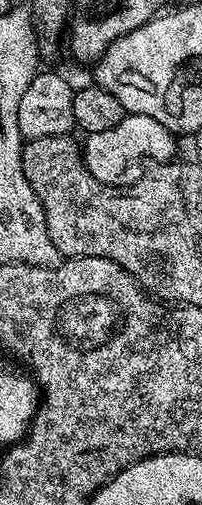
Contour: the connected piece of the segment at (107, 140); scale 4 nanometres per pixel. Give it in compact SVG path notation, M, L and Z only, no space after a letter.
M127 114L120 125L104 129L104 133L86 135L82 146L82 157L87 171L104 185L117 186L121 182L136 181L155 165L165 165L175 158L175 132L162 124L162 120L147 115Z

